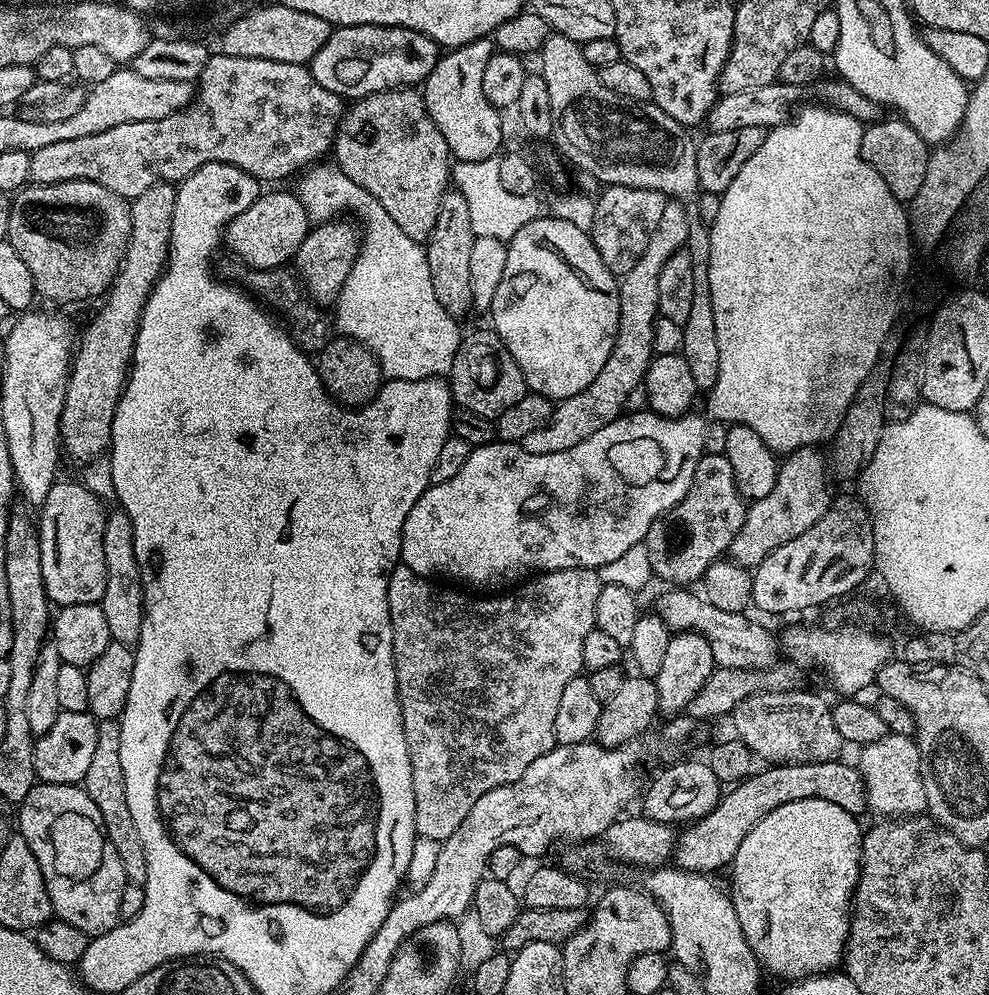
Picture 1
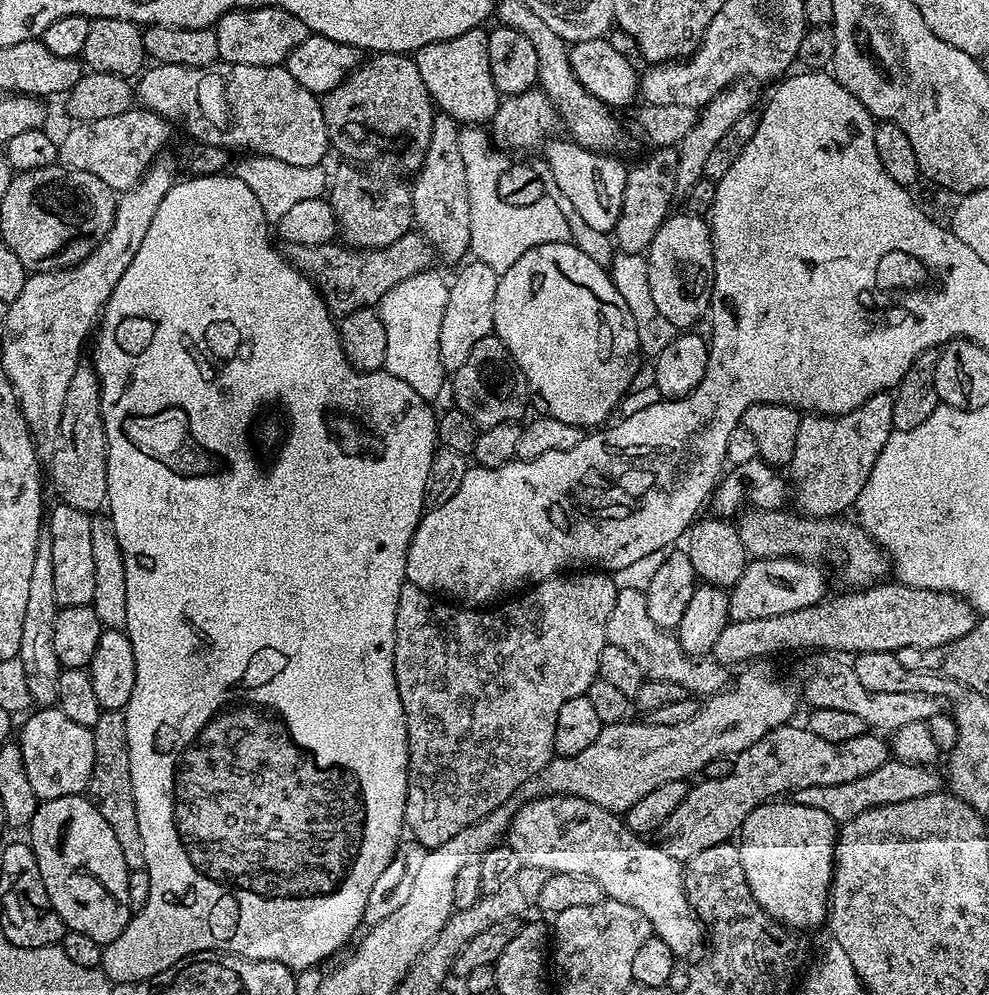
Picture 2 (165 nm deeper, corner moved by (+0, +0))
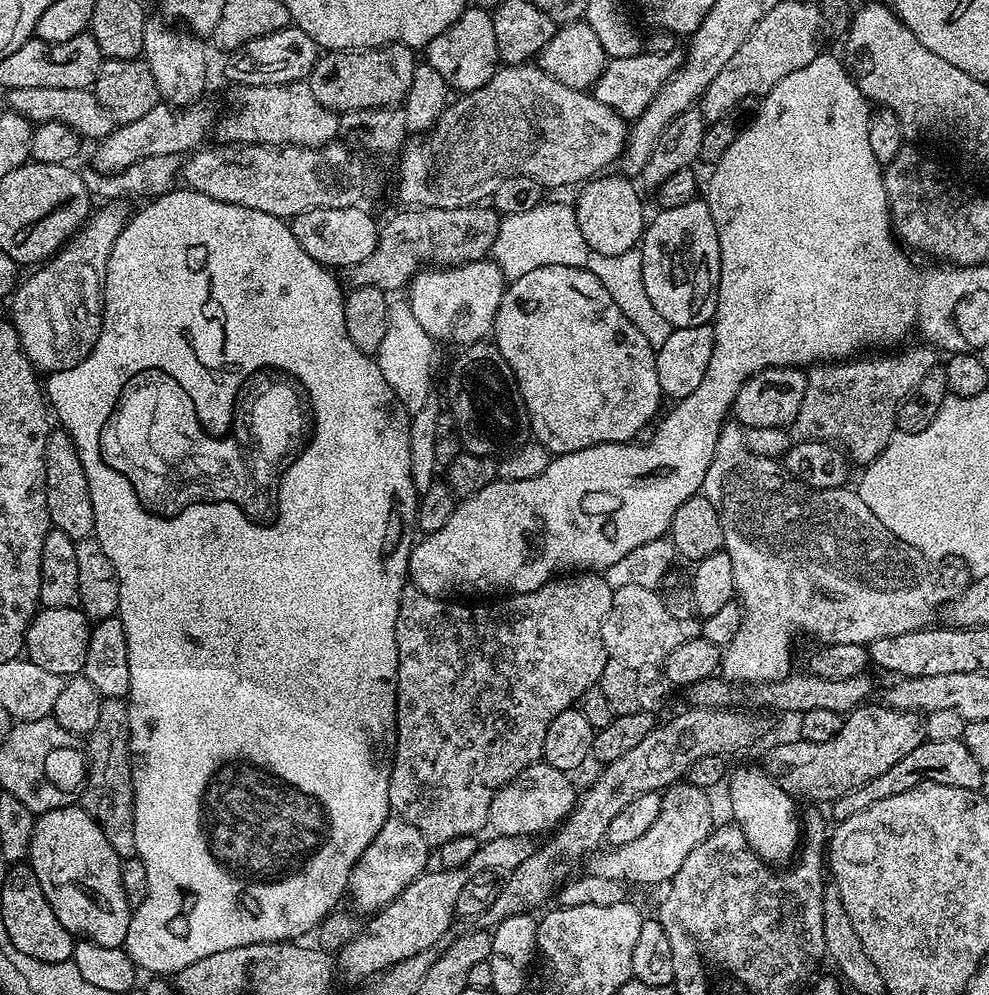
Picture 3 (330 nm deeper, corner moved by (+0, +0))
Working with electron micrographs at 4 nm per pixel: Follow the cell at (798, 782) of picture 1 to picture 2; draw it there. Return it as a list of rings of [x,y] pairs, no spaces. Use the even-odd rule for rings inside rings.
[[[889,758],[885,764],[878,766],[878,770],[862,778],[854,778],[854,782],[838,782],[838,786],[806,786],[791,793],[790,800],[793,804],[822,810],[822,814],[830,814],[830,818],[837,822],[853,820],[871,808],[890,806],[894,802],[910,802],[910,798],[926,798],[941,791],[942,776],[936,770],[927,764],[911,764]]]

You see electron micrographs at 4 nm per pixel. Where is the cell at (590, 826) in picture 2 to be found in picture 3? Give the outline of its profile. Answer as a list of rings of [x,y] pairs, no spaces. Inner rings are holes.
[[[543,762],[523,768],[513,780],[497,790],[490,802],[487,827],[491,835],[536,838],[539,837],[539,832],[548,834],[557,826],[563,825],[578,799],[577,793],[572,793],[572,784],[568,780],[571,780],[569,773]]]

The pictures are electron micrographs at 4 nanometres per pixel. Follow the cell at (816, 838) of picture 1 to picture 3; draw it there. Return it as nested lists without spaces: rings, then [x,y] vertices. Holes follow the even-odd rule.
[[[763,767],[731,769],[726,780],[731,819],[742,830],[746,842],[768,864],[784,866],[797,855],[802,844],[802,820],[796,817],[797,801],[782,791]]]

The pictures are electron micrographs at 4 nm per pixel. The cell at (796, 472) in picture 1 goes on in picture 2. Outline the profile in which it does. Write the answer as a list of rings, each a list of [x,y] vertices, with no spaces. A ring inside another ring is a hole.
[[[879,392],[877,396],[871,396],[866,402],[862,402],[862,406],[841,416],[805,415],[798,426],[798,442],[794,446],[794,458],[790,465],[794,500],[796,496],[797,504],[795,507],[806,516],[839,517],[847,513],[844,511],[847,508],[849,511],[855,505],[858,494],[862,494],[862,486],[866,486],[866,478],[870,478],[870,470],[874,470],[876,456],[882,454],[882,446],[886,446],[886,442],[892,436],[893,418],[894,406],[892,396],[888,392]]]

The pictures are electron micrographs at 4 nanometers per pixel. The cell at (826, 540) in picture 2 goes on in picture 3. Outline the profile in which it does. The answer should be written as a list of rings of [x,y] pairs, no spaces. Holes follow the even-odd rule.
[[[725,422],[720,427],[720,437],[716,442],[714,458],[710,462],[710,470],[706,470],[706,478],[702,495],[718,510],[718,522],[722,522],[724,531],[723,551],[730,554],[730,562],[734,566],[734,586],[740,606],[740,625],[738,634],[730,638],[730,642],[722,648],[722,672],[725,677],[741,684],[761,684],[767,680],[777,680],[789,675],[793,671],[792,639],[799,632],[813,636],[816,642],[825,644],[873,644],[878,638],[890,638],[894,634],[917,632],[919,628],[929,627],[932,620],[937,619],[938,613],[944,605],[953,600],[960,592],[967,590],[970,583],[970,572],[959,562],[937,562],[931,556],[923,556],[914,546],[902,542],[878,518],[874,518],[874,510],[862,502],[859,491],[851,487],[843,488],[808,488],[801,480],[789,474],[779,459],[760,457],[751,453],[744,441],[745,429],[735,422]]]

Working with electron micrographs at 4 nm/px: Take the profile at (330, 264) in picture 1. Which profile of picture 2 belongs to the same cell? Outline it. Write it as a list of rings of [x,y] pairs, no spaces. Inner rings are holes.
[[[348,167],[352,168],[338,169],[336,176],[334,172],[330,180],[330,203],[336,215],[339,235],[345,245],[354,248],[381,248],[398,242],[398,238],[413,231],[412,189],[407,183],[404,185],[396,180],[379,180],[378,177],[363,172],[360,169],[363,167]]]

